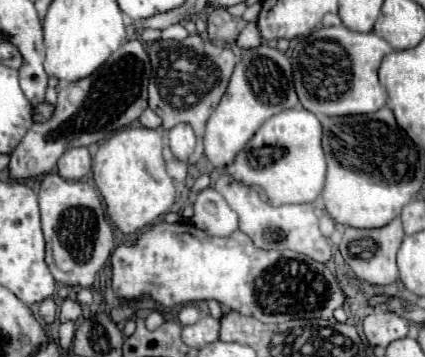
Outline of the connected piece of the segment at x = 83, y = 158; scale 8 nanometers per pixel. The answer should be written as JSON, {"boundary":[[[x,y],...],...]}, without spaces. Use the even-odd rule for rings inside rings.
{"boundary":[[[75,147],[63,153],[63,157],[57,163],[59,175],[69,181],[79,181],[91,171],[91,155],[87,147]]]}

